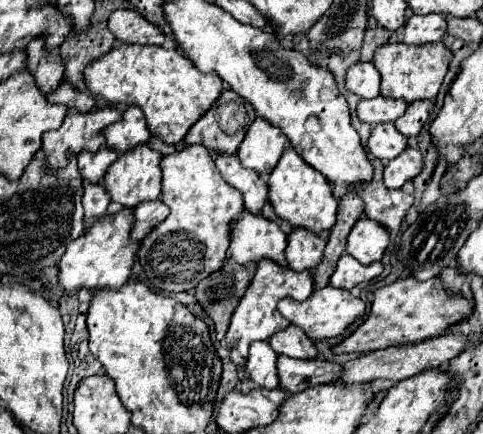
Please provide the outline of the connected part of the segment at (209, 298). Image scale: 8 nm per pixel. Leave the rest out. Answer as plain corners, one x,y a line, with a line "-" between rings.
225,259
225,265
213,271
195,287
195,297
203,305
203,311
211,315
217,331
217,339
223,339
231,315
239,305
245,289
255,273
255,263
239,265
233,259

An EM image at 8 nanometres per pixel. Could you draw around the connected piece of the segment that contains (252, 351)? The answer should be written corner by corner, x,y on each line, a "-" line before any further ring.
255,341
249,347
249,355
245,359
245,367
249,373
249,379
265,389
279,387
279,377
275,369
275,351
269,347
267,341

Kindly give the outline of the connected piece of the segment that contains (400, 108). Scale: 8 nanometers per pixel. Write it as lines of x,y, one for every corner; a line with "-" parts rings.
375,97
375,99
361,99
357,105
357,117
369,125
395,121
401,117
407,109
407,103
403,99
387,99
387,97

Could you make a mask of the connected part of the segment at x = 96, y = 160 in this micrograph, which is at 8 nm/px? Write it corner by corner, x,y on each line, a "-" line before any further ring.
101,147
95,155
83,153
77,157
79,159
79,173
83,181
89,183
99,183
105,175
105,171
111,167
111,163
117,159
115,151
107,151
107,147

